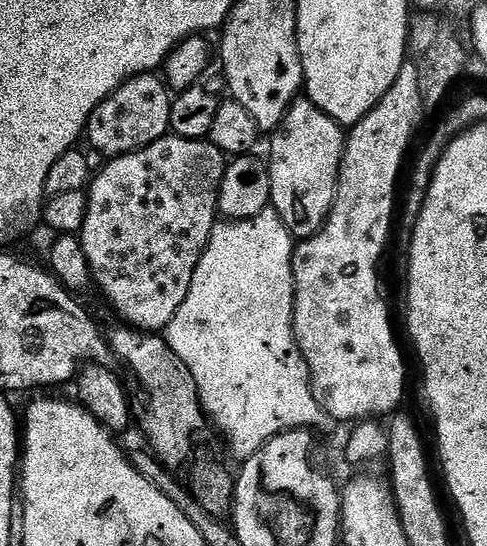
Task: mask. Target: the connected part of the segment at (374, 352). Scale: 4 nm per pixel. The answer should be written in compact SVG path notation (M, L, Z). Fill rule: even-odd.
M406 65L399 77L395 77L395 85L387 89L375 109L353 124L345 141L337 200L333 202L329 219L318 235L300 240L293 248L293 280L297 286L293 332L309 366L313 395L338 424L373 421L381 417L377 415L392 416L405 399L405 359L393 336L393 323L389 320L389 307L381 296L377 266L389 243L389 230L392 232L395 227L395 208L399 203L397 178L401 175L401 162L409 151L413 130L423 118L420 79L421 71L413 65Z

